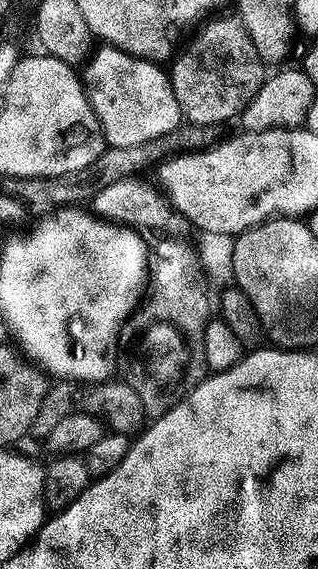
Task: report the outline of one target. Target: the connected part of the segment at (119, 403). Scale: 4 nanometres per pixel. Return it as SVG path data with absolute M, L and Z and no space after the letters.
M72 381L54 382L43 397L43 405L39 405L39 413L35 413L35 421L31 425L29 435L37 438L37 441L44 441L57 422L73 413L85 413L100 420L115 435L128 437L140 435L147 420L143 401L139 401L139 393L135 393L135 389L131 389L131 385L127 385L123 381L113 382L106 381L92 385Z

